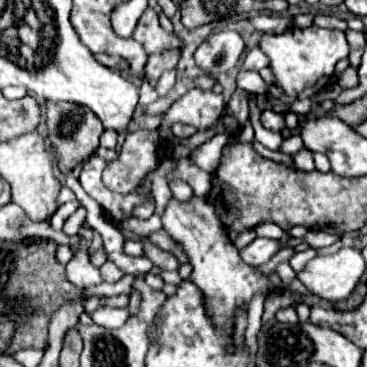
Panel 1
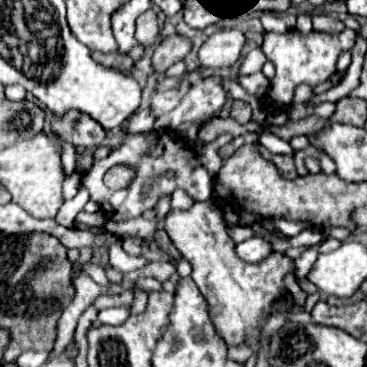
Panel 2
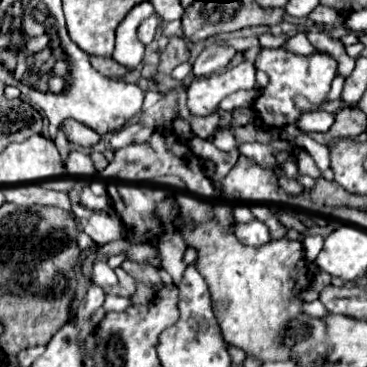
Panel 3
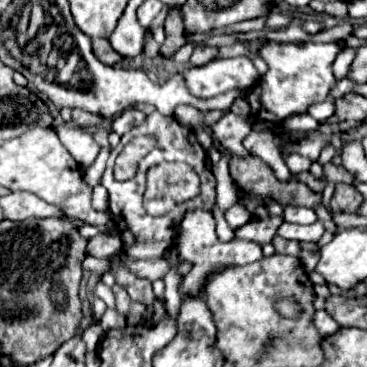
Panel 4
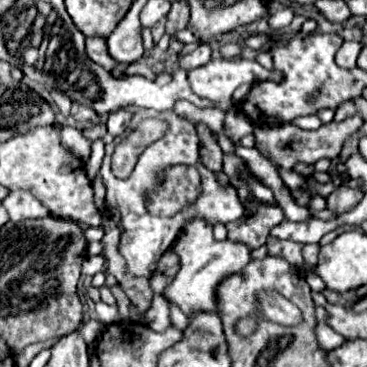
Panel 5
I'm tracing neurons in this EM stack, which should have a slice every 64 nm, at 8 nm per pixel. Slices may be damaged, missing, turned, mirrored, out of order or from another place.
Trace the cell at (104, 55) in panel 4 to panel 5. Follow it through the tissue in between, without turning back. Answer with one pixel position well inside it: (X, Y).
(97, 51)

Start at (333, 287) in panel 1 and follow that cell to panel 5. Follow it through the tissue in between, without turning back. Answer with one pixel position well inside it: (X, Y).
(352, 259)

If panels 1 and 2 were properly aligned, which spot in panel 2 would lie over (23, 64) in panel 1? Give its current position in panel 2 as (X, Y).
(23, 66)

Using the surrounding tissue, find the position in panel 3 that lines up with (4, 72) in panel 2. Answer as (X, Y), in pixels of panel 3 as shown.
(0, 79)

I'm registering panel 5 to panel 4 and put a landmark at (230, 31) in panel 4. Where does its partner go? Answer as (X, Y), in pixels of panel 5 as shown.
(231, 31)

